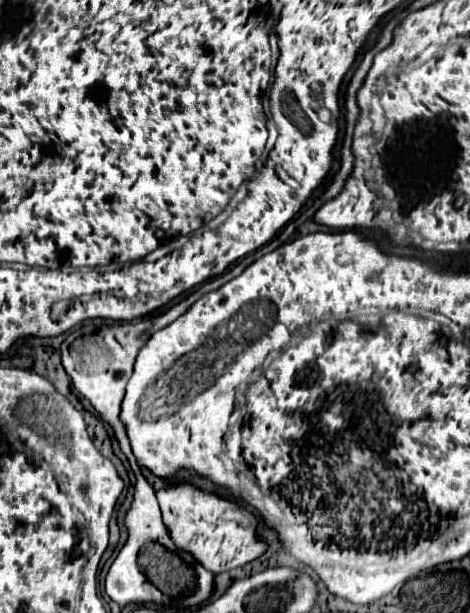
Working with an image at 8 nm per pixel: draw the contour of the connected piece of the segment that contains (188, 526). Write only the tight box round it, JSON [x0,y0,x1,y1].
[156,482,268,574]

